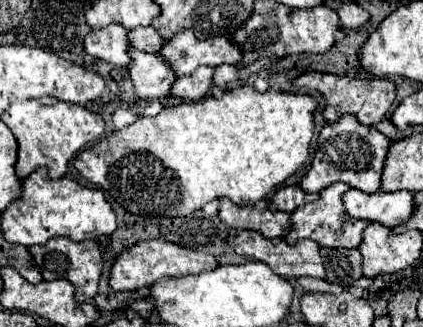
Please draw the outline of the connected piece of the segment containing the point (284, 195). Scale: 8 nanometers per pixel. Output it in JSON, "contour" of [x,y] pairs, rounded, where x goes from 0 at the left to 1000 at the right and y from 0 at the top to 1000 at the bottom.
{"contour":[[[693,566],[693,572],[664,572],[650,590],[645,621],[655,627],[660,645],[693,651],[702,633],[735,621],[735,615],[749,615],[749,602],[754,602],[754,590],[726,590],[726,584],[707,578],[707,566]]]}

